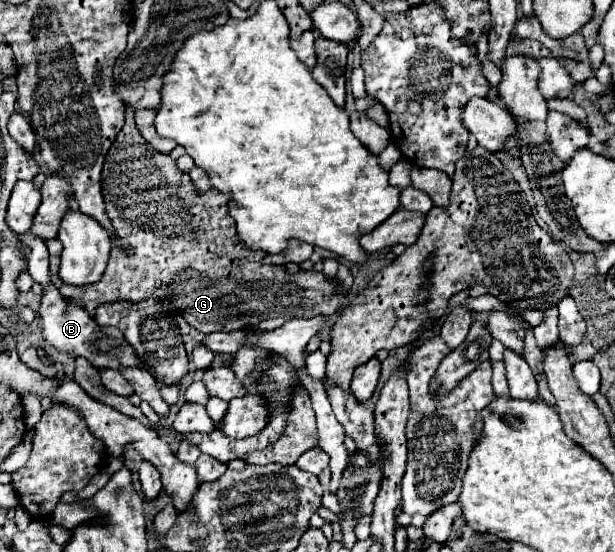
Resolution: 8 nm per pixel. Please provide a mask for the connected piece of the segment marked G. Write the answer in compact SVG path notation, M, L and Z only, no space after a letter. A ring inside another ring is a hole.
M125 110L125 126L117 134L103 166L103 196L107 198L107 214L121 240L129 242L135 254L121 250L111 250L111 258L101 282L89 288L61 290L69 300L81 300L89 316L95 316L95 308L103 302L131 300L139 302L149 296L161 300L171 300L171 306L181 312L181 316L199 332L233 332L243 328L253 330L275 330L293 318L313 318L331 316L345 306L345 294L331 294L335 290L335 280L327 280L321 272L297 272L287 274L283 266L265 266L261 262L251 262L247 258L235 258L231 252L211 252L209 248L209 226L223 224L225 210L229 210L229 196L217 190L199 194L189 178L183 174L171 156L157 152L139 134L133 110Z

